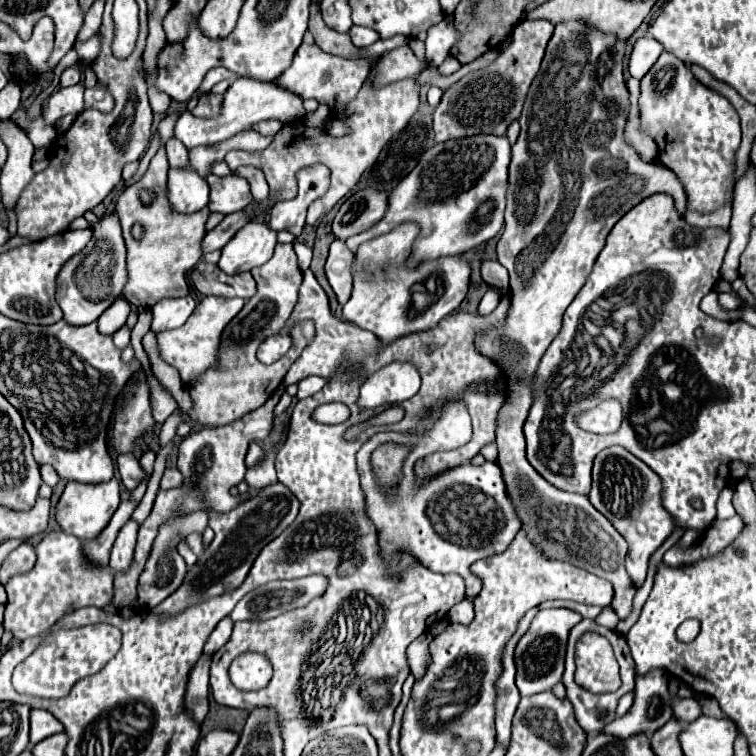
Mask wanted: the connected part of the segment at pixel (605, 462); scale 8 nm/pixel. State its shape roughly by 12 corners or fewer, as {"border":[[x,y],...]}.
{"border":[[625,448],[595,456],[591,504],[627,540],[639,588],[675,528],[661,478]]}

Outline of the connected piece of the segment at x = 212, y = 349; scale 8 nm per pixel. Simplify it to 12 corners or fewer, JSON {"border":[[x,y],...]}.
{"border":[[205,296],[183,326],[157,332],[185,386],[217,368],[241,298]]}

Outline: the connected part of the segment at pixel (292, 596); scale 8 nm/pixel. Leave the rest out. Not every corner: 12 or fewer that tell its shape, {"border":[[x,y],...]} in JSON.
{"border":[[321,576],[273,580],[245,594],[233,622],[267,620],[309,604]]}

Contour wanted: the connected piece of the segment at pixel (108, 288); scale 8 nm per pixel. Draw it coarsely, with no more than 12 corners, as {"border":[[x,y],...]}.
{"border":[[115,216],[57,276],[71,326],[95,322],[125,286],[125,242]]}

